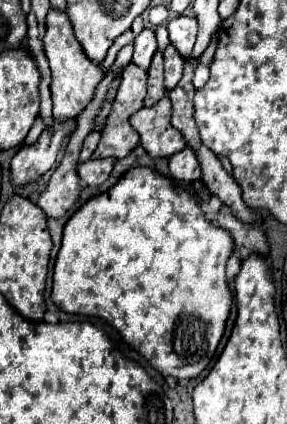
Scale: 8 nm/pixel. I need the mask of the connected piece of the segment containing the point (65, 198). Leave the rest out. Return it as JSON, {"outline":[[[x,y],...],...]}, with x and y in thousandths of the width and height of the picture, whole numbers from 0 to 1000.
{"outline":[[[449,101],[429,111],[415,125],[408,125],[408,139],[401,139],[401,149],[380,158],[380,167],[373,167],[373,177],[366,177],[366,186],[345,196],[345,205],[338,205],[338,215],[331,215],[331,229],[324,229],[324,238],[289,257],[289,271],[275,271],[275,281],[268,281],[268,290],[275,290],[275,300],[268,300],[268,309],[247,318],[247,328],[240,328],[240,342],[233,342],[233,351],[226,351],[226,361],[220,361],[220,375],[213,375],[213,384],[199,389],[199,399],[185,403],[185,413],[178,413],[178,422],[171,422],[171,432],[164,432],[164,441],[157,441],[157,450],[136,460],[136,474],[129,474],[129,483],[150,493],[150,502],[164,507],[164,512],[213,512],[213,507],[226,507],[233,502],[233,493],[247,493],[254,488],[254,479],[275,469],[275,450],[282,450],[282,432],[275,432],[275,417],[268,417],[268,384],[275,384],[275,356],[282,356],[282,337],[289,337],[289,328],[296,328],[296,318],[331,300],[331,281],[338,281],[338,271],[345,271],[345,262],[352,262],[352,252],[359,252],[359,243],[373,238],[373,219],[380,219],[380,205],[387,205],[387,196],[401,191],[401,182],[415,177],[415,167],[422,167],[422,158],[429,153],[443,153],[449,144],[460,139],[463,127],[463,101]]]}

